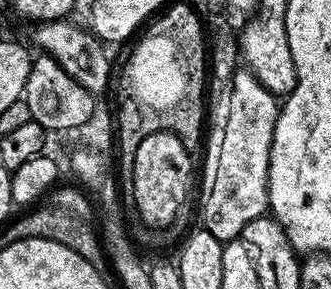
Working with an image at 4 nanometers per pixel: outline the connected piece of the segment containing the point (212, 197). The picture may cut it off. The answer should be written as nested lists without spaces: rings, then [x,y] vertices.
[[[247,70],[234,72],[228,81],[229,90],[222,141],[215,146],[214,157],[202,172],[201,227],[223,242],[239,239],[252,218],[267,215],[268,162],[280,107],[276,96]]]

